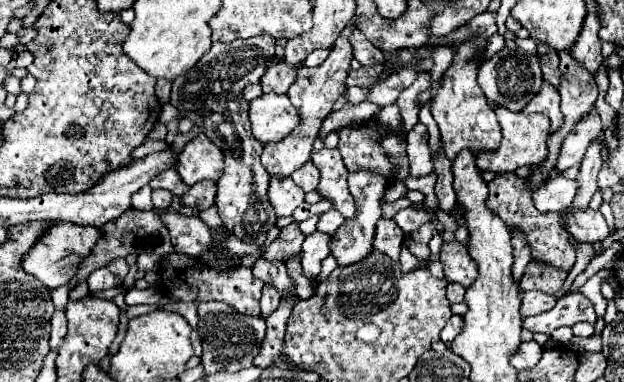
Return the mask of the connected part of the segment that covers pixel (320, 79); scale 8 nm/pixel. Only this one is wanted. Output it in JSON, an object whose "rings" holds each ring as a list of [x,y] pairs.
{"rings":[[[356,17],[348,21],[346,29],[340,33],[340,37],[336,39],[334,43],[334,49],[330,51],[328,59],[324,61],[324,65],[320,67],[300,67],[300,73],[298,73],[298,79],[296,83],[290,87],[288,91],[288,97],[292,101],[294,107],[300,109],[300,123],[296,127],[296,131],[292,131],[292,135],[288,135],[286,139],[282,139],[280,143],[268,143],[264,145],[264,151],[262,151],[262,165],[266,167],[266,171],[278,179],[282,177],[288,177],[292,175],[292,171],[296,171],[298,167],[302,167],[308,159],[310,159],[310,153],[312,153],[312,143],[318,135],[318,129],[322,125],[322,121],[328,117],[328,113],[332,111],[332,105],[336,103],[336,99],[346,91],[346,77],[348,77],[348,71],[350,71],[350,61],[354,57],[354,51],[352,51],[352,45],[348,43],[352,31],[356,31]]]}

